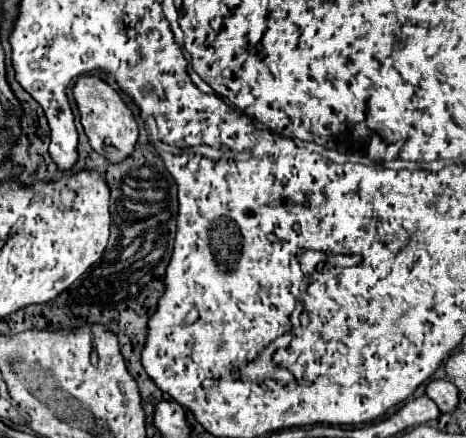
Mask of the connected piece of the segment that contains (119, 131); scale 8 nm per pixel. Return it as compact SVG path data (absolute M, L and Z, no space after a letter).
M80 76L74 86L74 100L78 104L80 120L92 150L102 154L110 164L126 160L134 152L134 144L138 140L138 126L132 112L126 108L114 88L96 76Z

